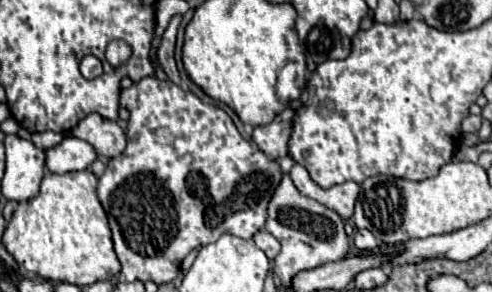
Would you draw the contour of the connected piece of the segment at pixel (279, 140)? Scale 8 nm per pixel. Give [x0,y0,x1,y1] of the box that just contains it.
[253,109,295,159]

